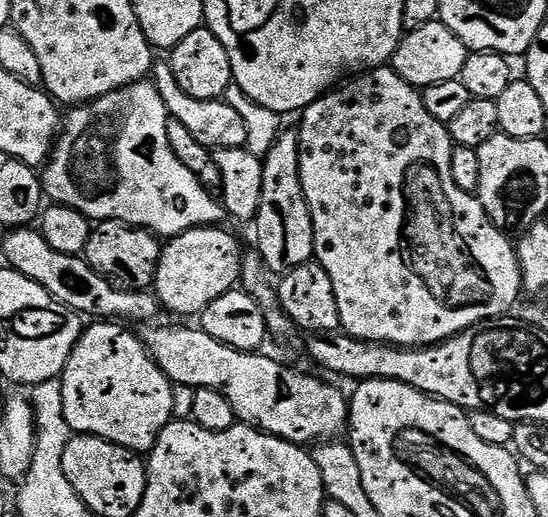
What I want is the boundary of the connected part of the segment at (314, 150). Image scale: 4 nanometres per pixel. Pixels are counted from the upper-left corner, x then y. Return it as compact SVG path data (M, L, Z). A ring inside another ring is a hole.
M391 68L369 70L353 77L349 82L352 82L349 86L333 88L314 100L314 104L307 106L299 115L298 127L298 172L302 176L302 192L310 208L310 220L314 224L314 258L322 264L322 268L326 268L330 284L334 284L334 297L338 299L340 313L340 330L360 342L383 342L386 346L423 348L437 346L439 342L453 338L455 334L460 334L471 326L505 317L511 311L508 309L522 295L518 250L514 242L508 239L511 237L492 223L479 197L462 192L462 188L454 184L454 175L450 173L450 156L454 143L448 135L447 125L434 120L434 116L426 112L421 91L402 80L402 76L398 76Z

